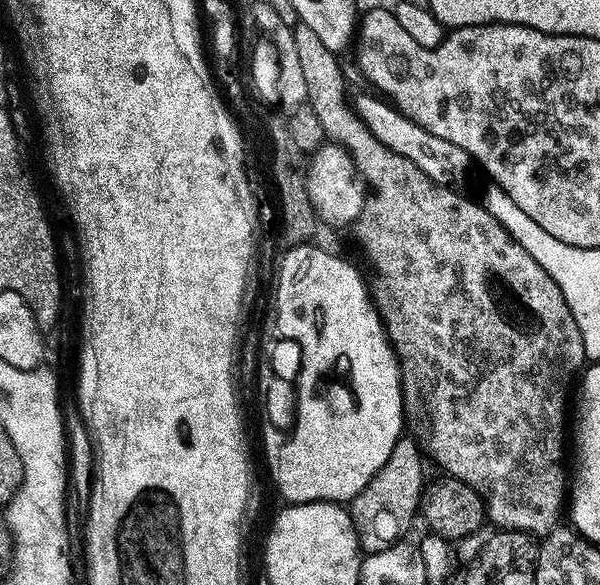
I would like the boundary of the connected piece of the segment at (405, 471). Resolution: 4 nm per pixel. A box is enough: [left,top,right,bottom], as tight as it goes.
[350,435,426,555]

